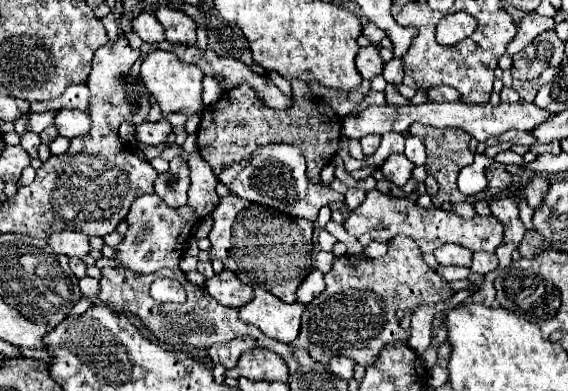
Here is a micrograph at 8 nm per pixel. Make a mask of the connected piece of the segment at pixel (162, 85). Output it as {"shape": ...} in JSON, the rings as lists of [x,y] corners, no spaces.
{"shape":[[[166,50],[150,52],[142,60],[140,76],[142,76],[146,88],[150,90],[152,98],[162,108],[162,114],[180,112],[180,114],[192,116],[192,114],[198,114],[204,110],[204,104],[202,104],[202,78],[204,78],[204,74],[194,64],[184,64],[182,60],[178,60],[172,52],[166,52]]]}

